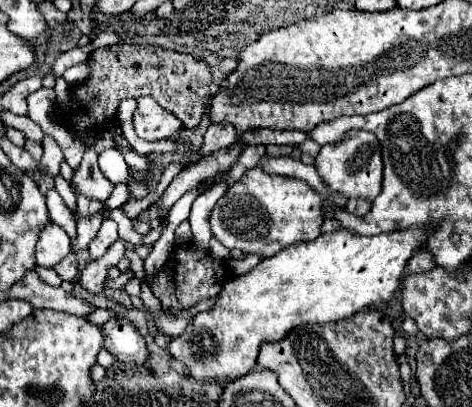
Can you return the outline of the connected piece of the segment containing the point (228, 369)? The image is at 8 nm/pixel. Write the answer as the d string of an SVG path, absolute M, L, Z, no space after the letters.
M425 227L381 233L375 237L359 237L351 231L339 229L329 235L319 235L309 243L287 247L277 255L263 259L249 273L225 281L215 305L209 311L197 313L185 331L169 341L169 353L187 367L189 379L199 385L207 379L213 379L219 385L235 381L257 367L257 355L263 343L285 339L291 329L303 323L335 323L351 317L363 307L387 303L399 289L399 277L409 257L419 251L419 245L425 243L427 235L429 231L425 231Z

